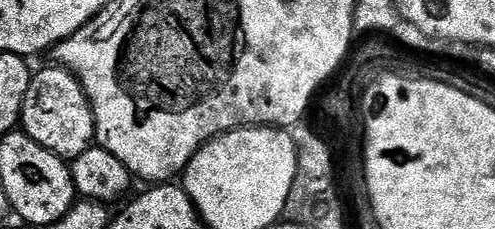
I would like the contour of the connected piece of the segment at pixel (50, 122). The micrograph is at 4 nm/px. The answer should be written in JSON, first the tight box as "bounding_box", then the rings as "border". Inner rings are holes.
{"bounding_box":[22,67,96,162],"border":[[[55,67],[44,68],[40,73],[37,71],[28,83],[22,113],[22,131],[34,138],[38,146],[71,162],[87,148],[93,147],[96,139],[96,119],[92,113],[92,104],[88,101],[80,81],[67,68]]]}

